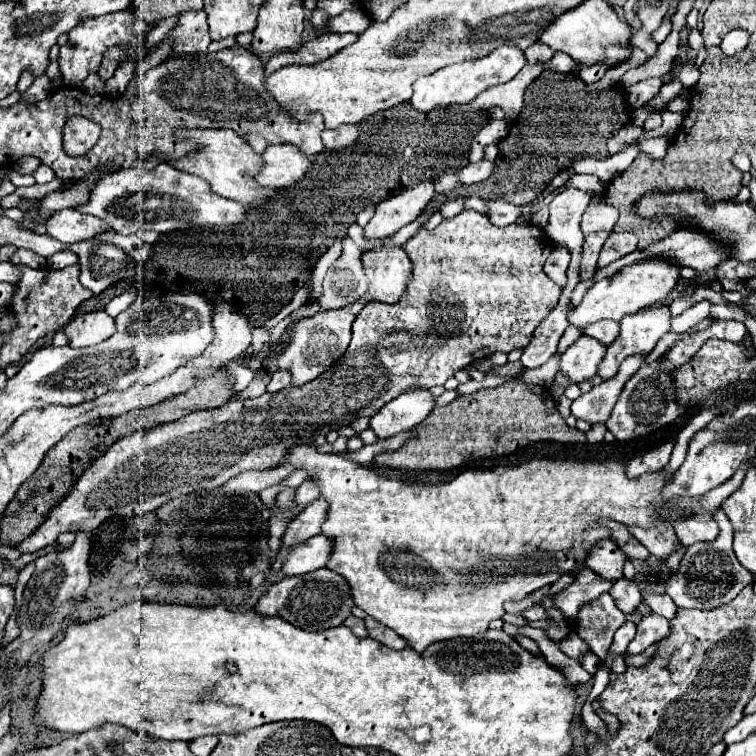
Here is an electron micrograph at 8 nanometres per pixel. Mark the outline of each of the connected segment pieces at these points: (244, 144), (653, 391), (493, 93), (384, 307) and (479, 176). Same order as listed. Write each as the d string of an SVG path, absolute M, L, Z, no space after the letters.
M177 128L175 136L179 140L195 142L199 148L191 150L189 154L185 154L179 160L171 160L171 164L175 164L177 170L183 170L183 172L189 172L189 174L195 174L195 176L207 180L211 184L213 192L217 192L219 196L235 200L243 206L249 206L249 204L267 200L267 198L277 194L277 190L263 188L253 180L253 174L257 172L257 168L261 166L263 160L259 154L255 154L255 150L249 146L249 142L243 136L239 136L237 132L233 132L233 130L201 130L201 128L199 130L197 128L185 130L185 128Z
M715 320L711 328L699 332L699 334L693 334L685 340L679 340L675 342L663 356L661 360L649 364L649 366L641 366L631 378L629 382L625 384L609 420L607 420L607 430L613 432L613 436L623 442L623 440L633 440L633 438L639 438L639 436L645 436L645 434L651 434L667 424L671 424L679 414L685 412L685 408L679 408L679 404L675 402L675 394L673 394L673 380L669 376L669 370L687 362L699 348L705 340L709 338L725 338L725 340L731 340L731 342L741 342L745 338L747 330L745 330L745 324L743 322L733 322L733 320Z
M535 62L533 66L527 64L513 80L509 80L507 84L491 86L489 90L481 92L473 102L461 106L461 110L489 110L491 106L501 106L505 110L507 122L513 122L523 108L525 88L543 72L543 68L543 62Z
M463 210L453 218L445 218L435 230L421 228L403 248L413 262L413 278L405 294L397 304L367 304L353 322L353 338L347 352L327 372L301 388L289 386L275 394L265 392L259 398L231 400L219 408L193 412L175 422L123 436L79 476L67 496L49 510L41 526L17 544L17 550L21 554L39 552L55 544L61 532L93 530L111 516L143 516L181 494L223 486L229 478L245 470L275 468L285 460L293 444L313 444L319 434L325 436L361 416L371 418L381 406L401 392L409 392L409 388L445 384L455 370L487 358L493 352L509 354L513 348L525 348L535 328L559 302L562 290L543 272L553 242L535 224L509 224L499 228L485 214Z
M479 160L475 164L467 164L463 166L461 170L457 170L457 178L461 184L475 184L475 182L481 182L481 180L487 180L493 172L493 162L489 160Z

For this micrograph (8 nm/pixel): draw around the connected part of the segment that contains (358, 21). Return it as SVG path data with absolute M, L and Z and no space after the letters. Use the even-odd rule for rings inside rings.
M347 10L335 18L329 18L329 28L333 32L339 32L339 34L343 34L343 32L361 34L369 24L371 24L369 18L361 10Z

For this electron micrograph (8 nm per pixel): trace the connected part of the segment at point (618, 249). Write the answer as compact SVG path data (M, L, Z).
M611 232L609 238L605 240L605 244L601 246L597 268L603 268L605 264L611 264L613 260L619 260L619 258L627 256L635 248L637 248L637 238L633 234L629 234L629 232L625 232L625 234Z

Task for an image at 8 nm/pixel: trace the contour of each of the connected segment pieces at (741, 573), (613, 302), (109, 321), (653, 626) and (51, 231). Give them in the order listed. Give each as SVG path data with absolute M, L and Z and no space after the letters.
M717 512L715 520L719 520L719 536L713 542L697 542L687 548L681 566L677 572L673 572L667 580L663 580L665 592L673 598L673 602L681 608L715 608L721 604L731 602L749 582L753 582L753 574L745 572L741 564L737 564L737 558L733 556L733 526L729 524L729 518L725 512Z
M653 256L653 258L641 260L637 264L629 264L629 266L621 268L621 272L617 272L617 276L609 276L609 280L599 280L597 284L593 284L587 290L587 294L583 296L581 304L575 306L575 310L569 314L569 324L583 328L583 326L603 320L603 318L621 322L625 316L629 316L633 312L639 312L649 306L665 302L669 292L679 284L679 280L681 280L681 266L663 256Z
M95 310L87 314L75 314L65 326L65 336L69 338L69 346L81 348L103 342L115 332L115 320L105 310Z
M647 612L637 624L637 636L631 640L627 654L641 654L647 646L659 642L667 634L669 634L669 620L655 612Z
M65 208L61 212L53 212L53 216L45 222L47 234L57 238L63 244L73 244L81 240L89 240L101 232L111 230L103 220L95 216L85 216L75 208Z

